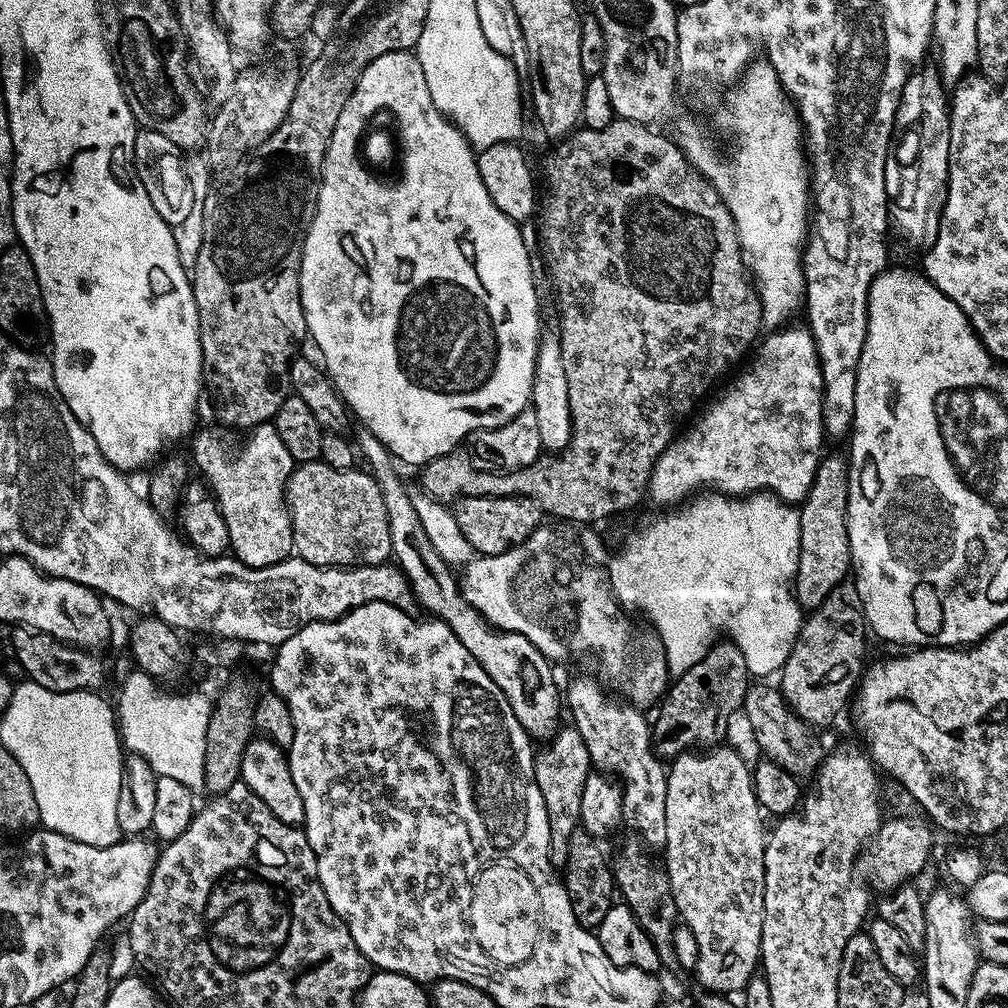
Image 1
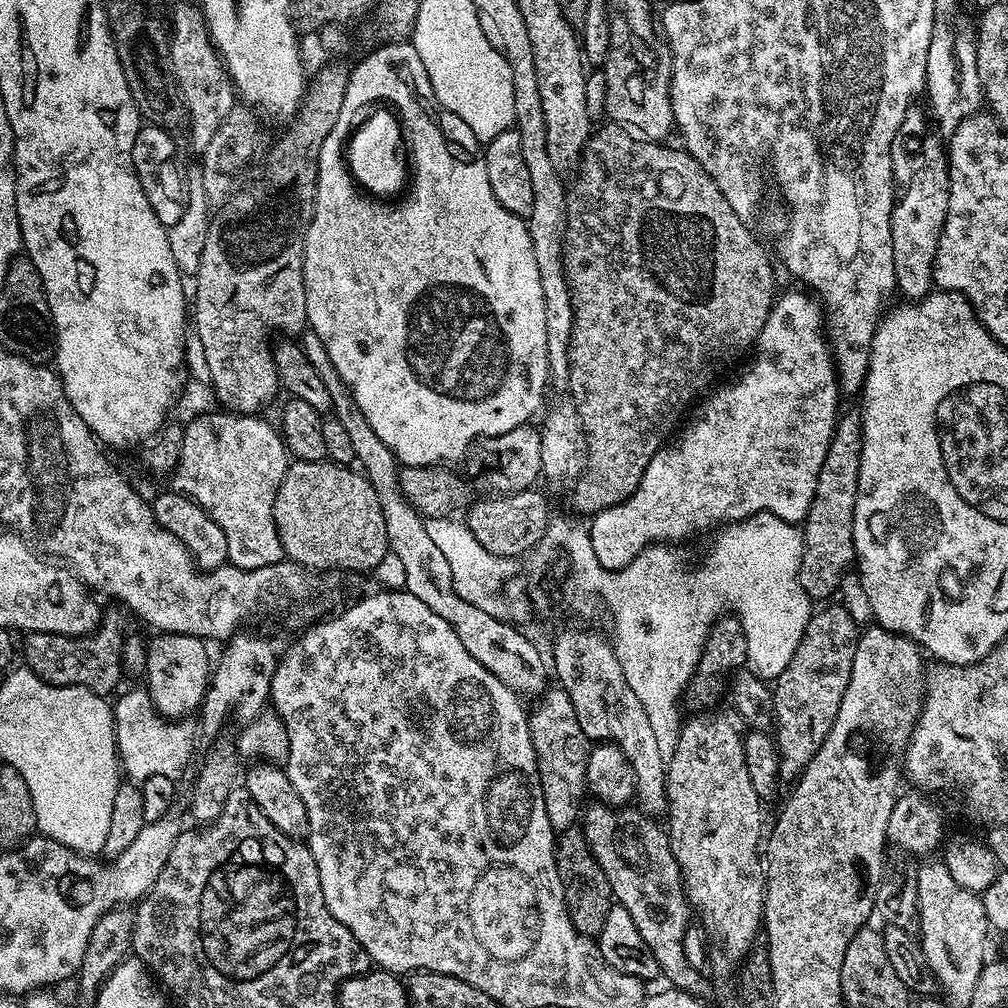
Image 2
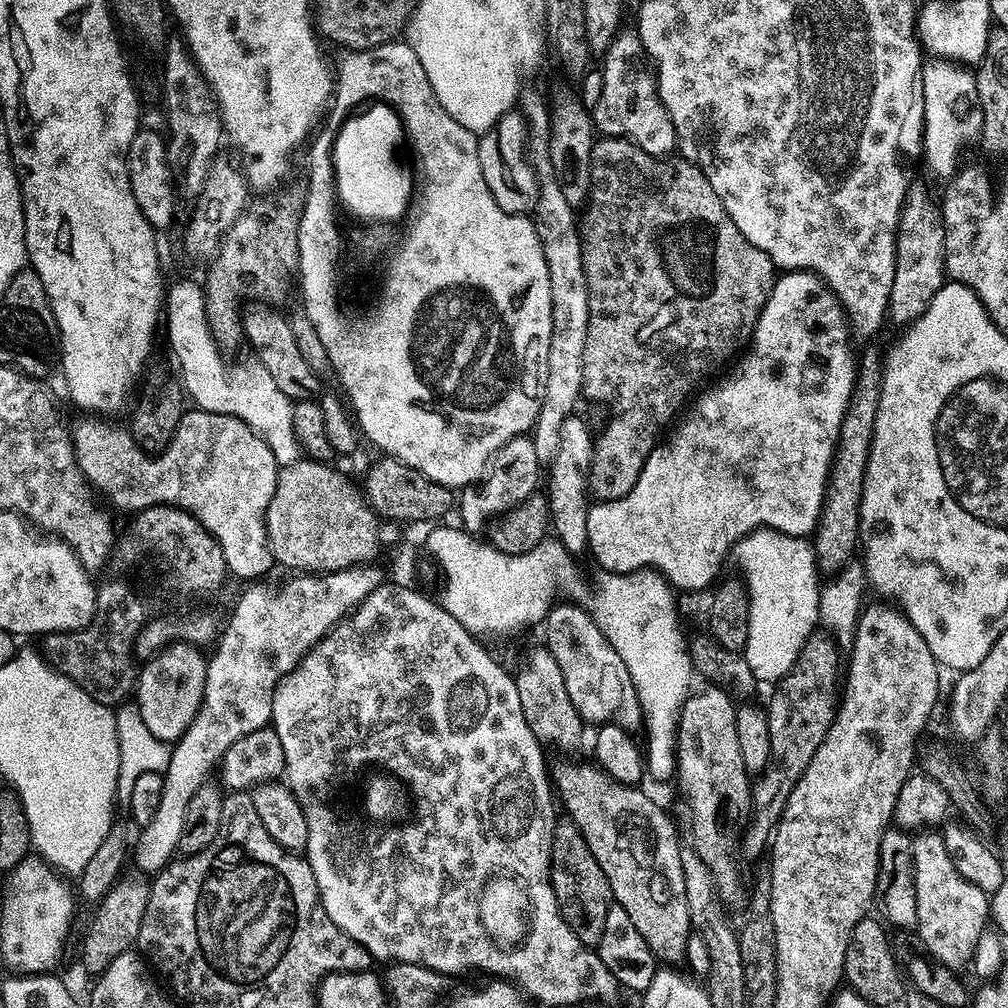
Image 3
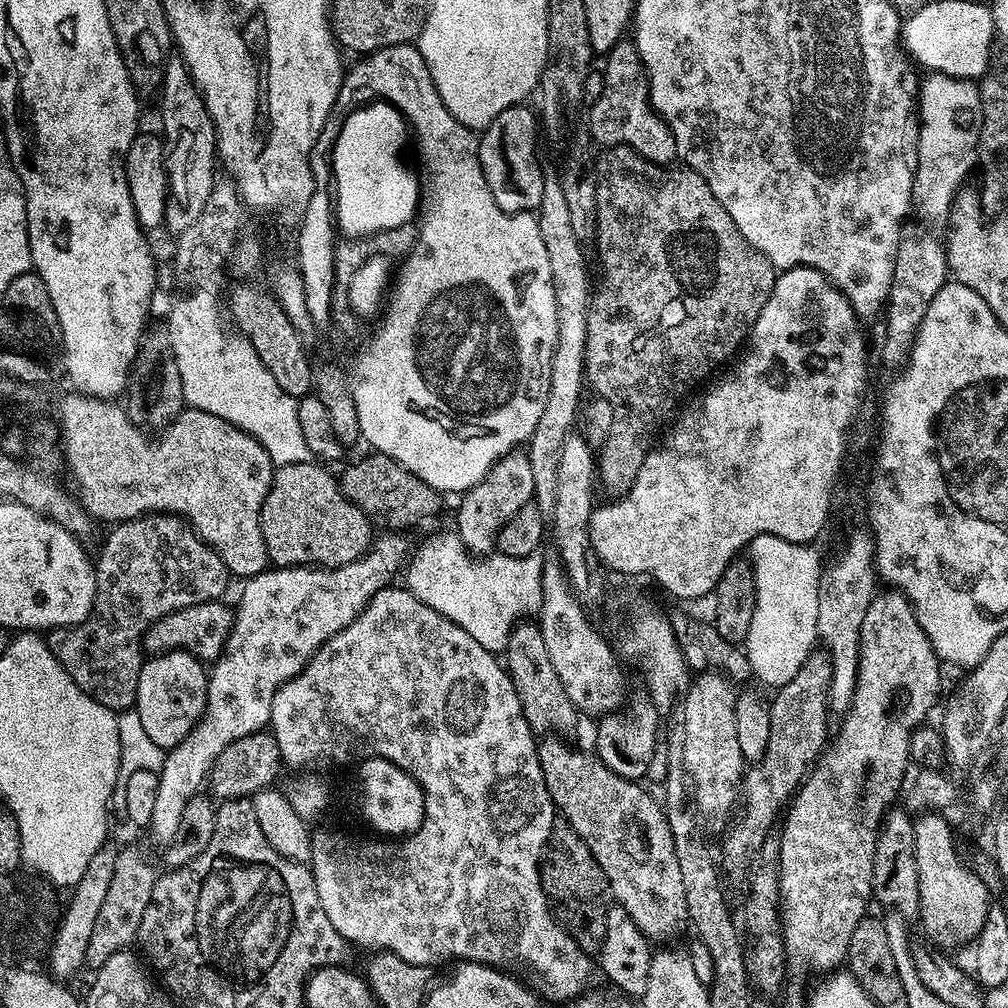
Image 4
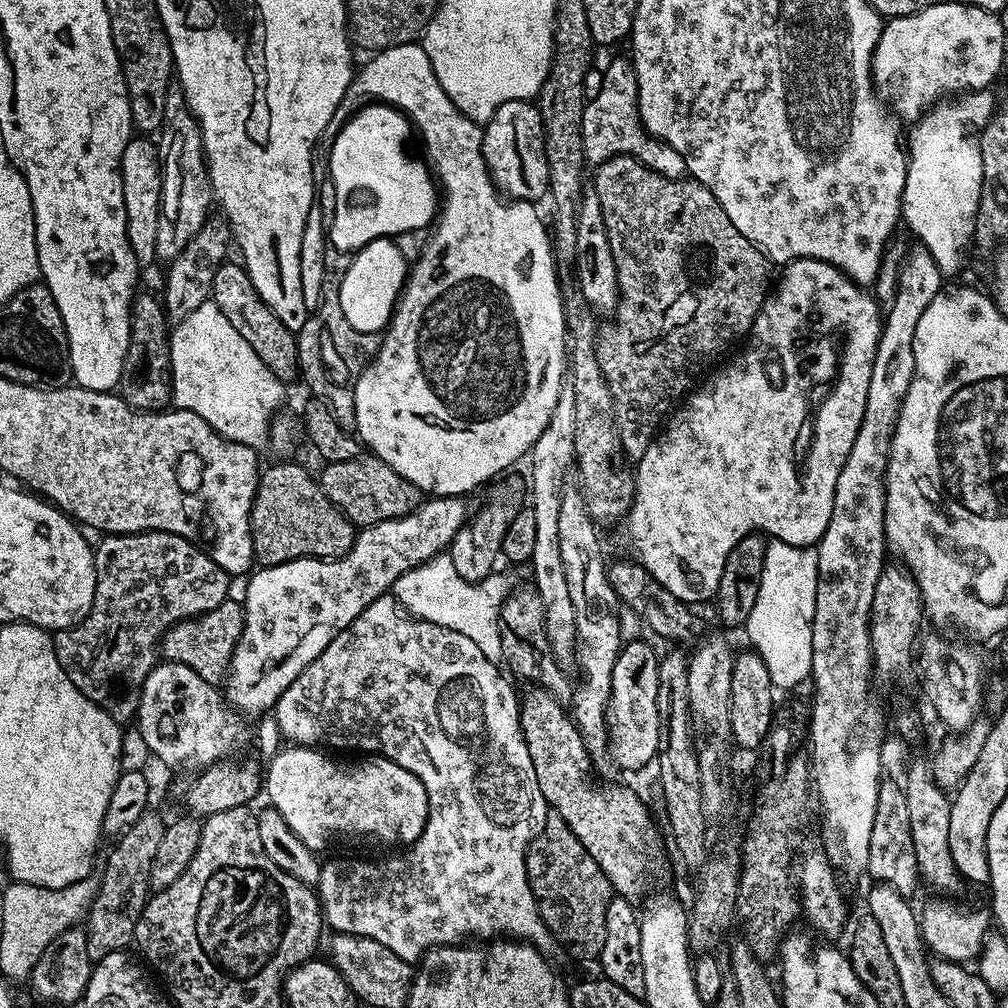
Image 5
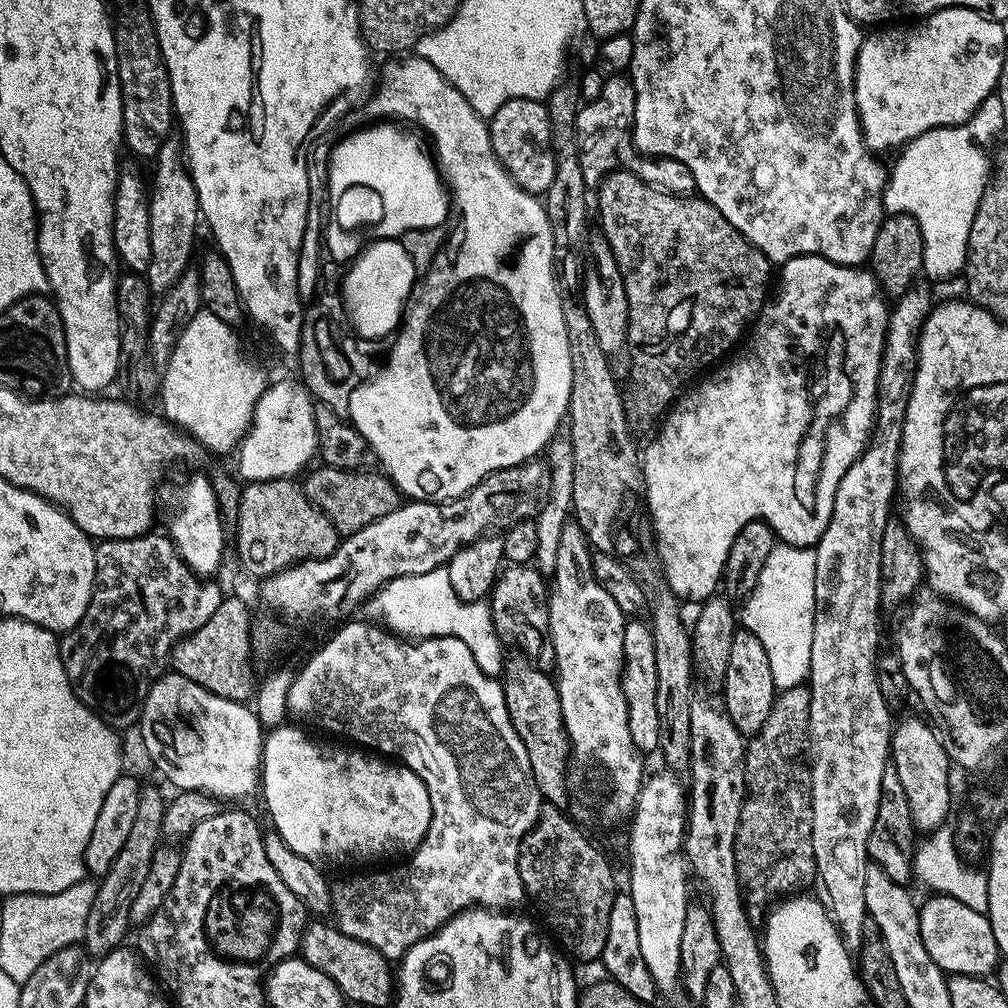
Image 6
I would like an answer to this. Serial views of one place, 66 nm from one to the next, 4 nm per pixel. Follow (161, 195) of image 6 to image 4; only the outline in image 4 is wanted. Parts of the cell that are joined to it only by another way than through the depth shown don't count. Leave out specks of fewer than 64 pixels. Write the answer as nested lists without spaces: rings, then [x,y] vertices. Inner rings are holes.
[[[179,54],[169,56],[164,67],[164,81],[160,83],[158,101],[160,100],[160,120],[164,123],[163,139],[166,141],[166,163],[168,165],[168,201],[166,202],[166,214],[163,227],[169,228],[173,234],[179,234],[190,230],[194,222],[198,222],[198,214],[202,214],[206,206],[206,198],[210,196],[212,185],[218,179],[218,153],[216,150],[216,127],[210,118],[210,114],[204,105],[204,99],[200,97],[190,70],[184,64]]]

